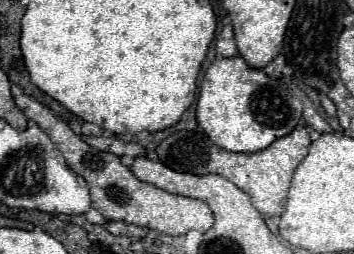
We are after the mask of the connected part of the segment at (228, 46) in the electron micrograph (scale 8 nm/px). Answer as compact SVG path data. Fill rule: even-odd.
M225 27L223 33L219 35L217 43L215 43L215 49L217 53L221 53L223 57L233 57L237 55L237 45L235 45L235 37L231 33L231 27Z

